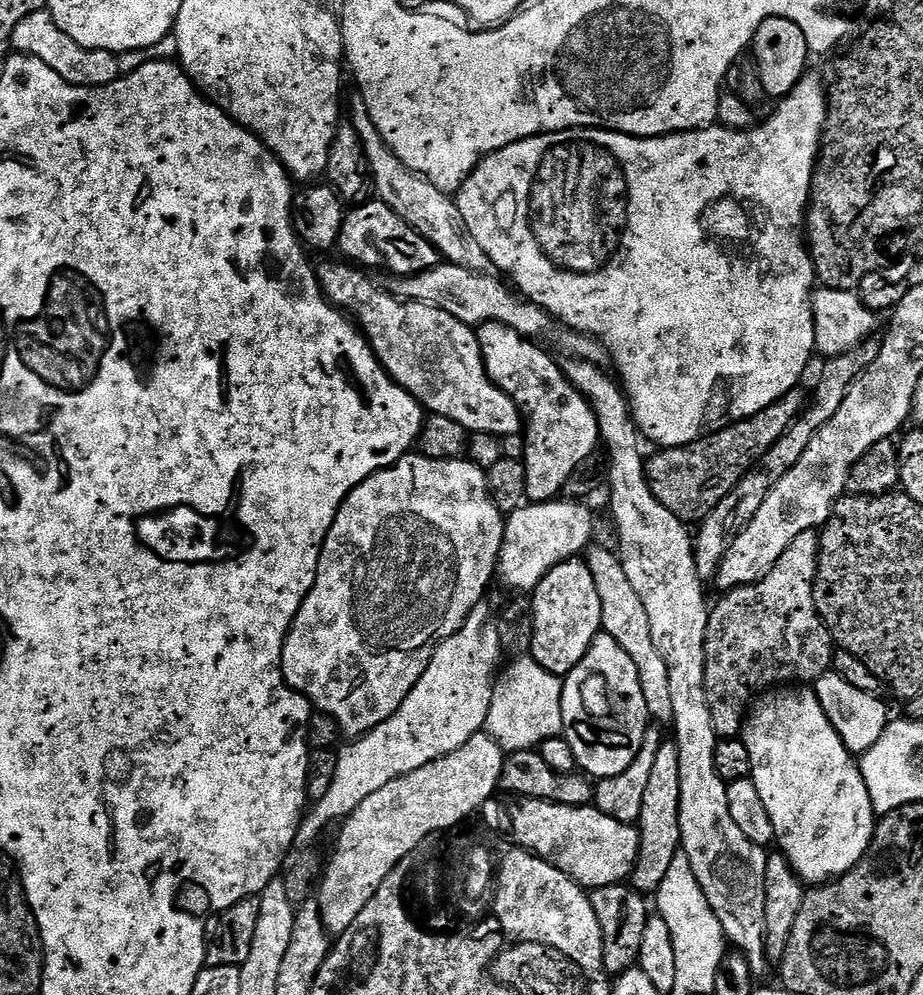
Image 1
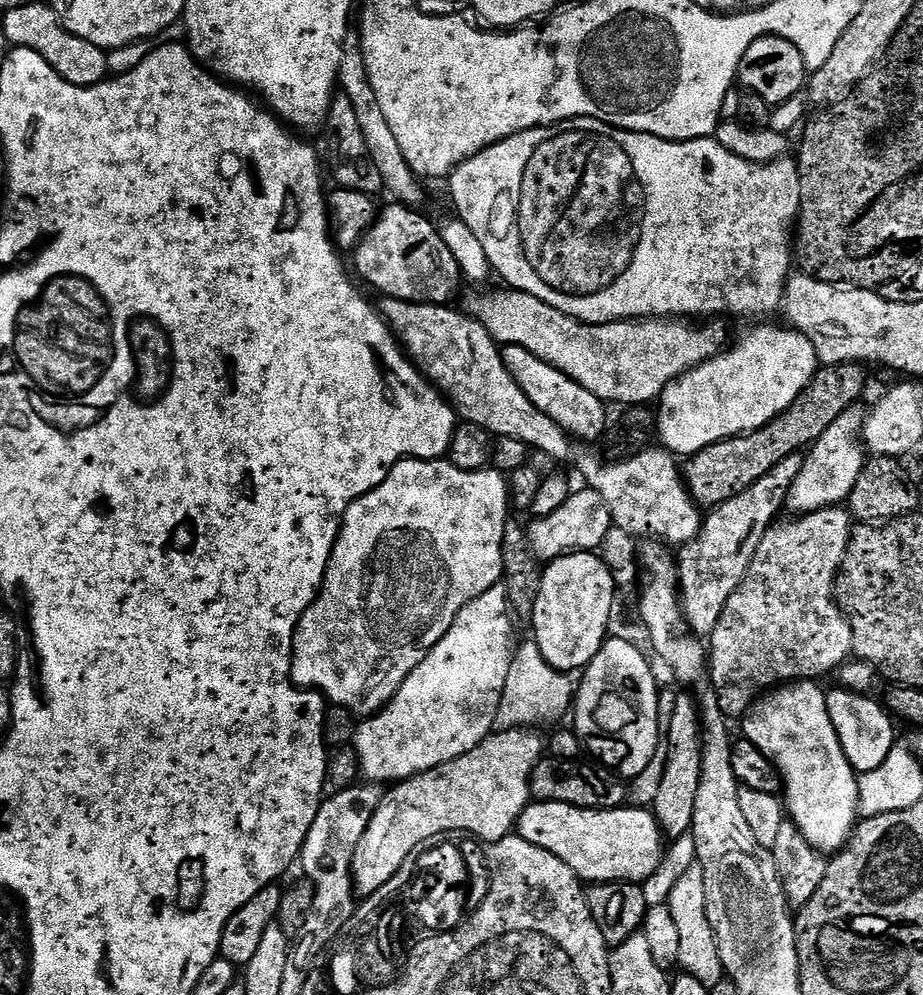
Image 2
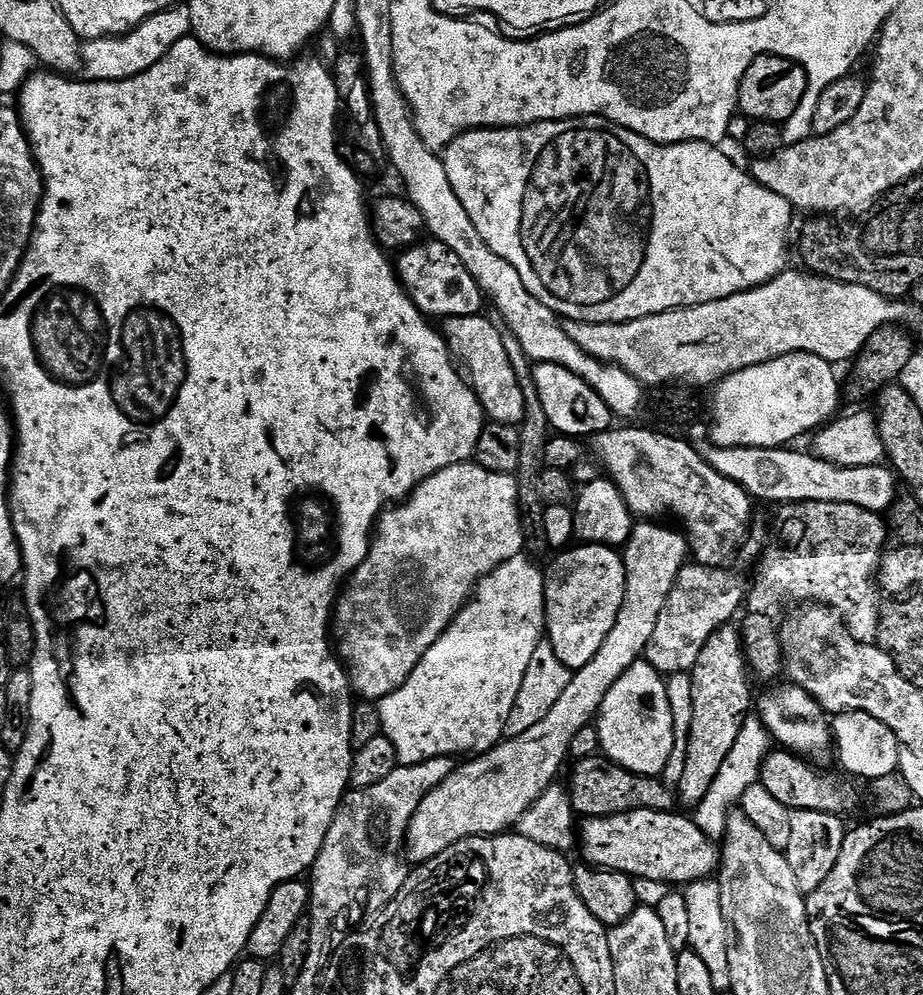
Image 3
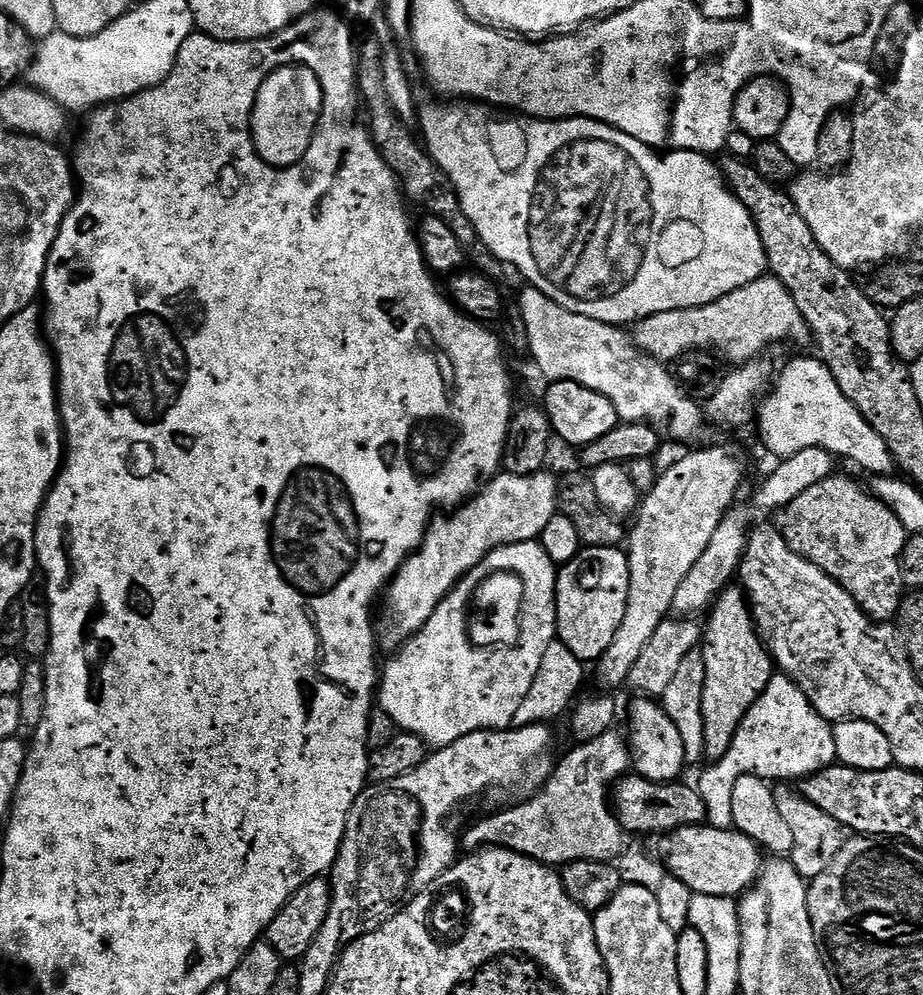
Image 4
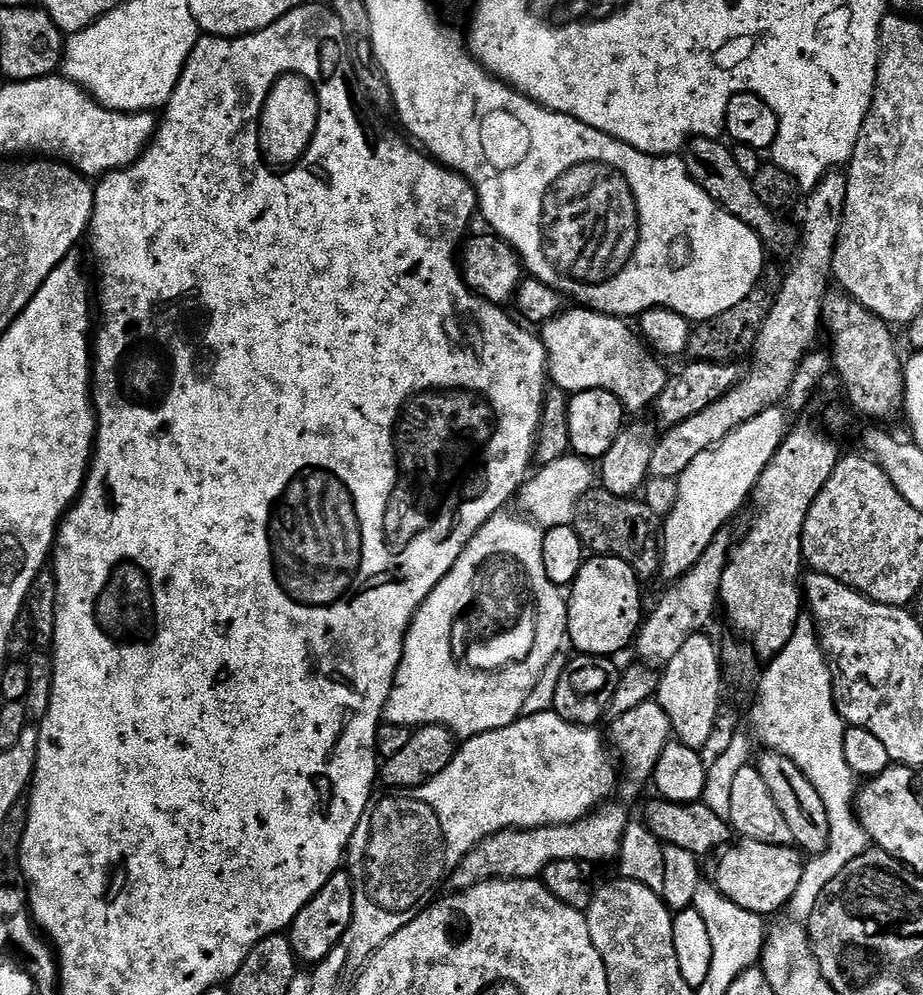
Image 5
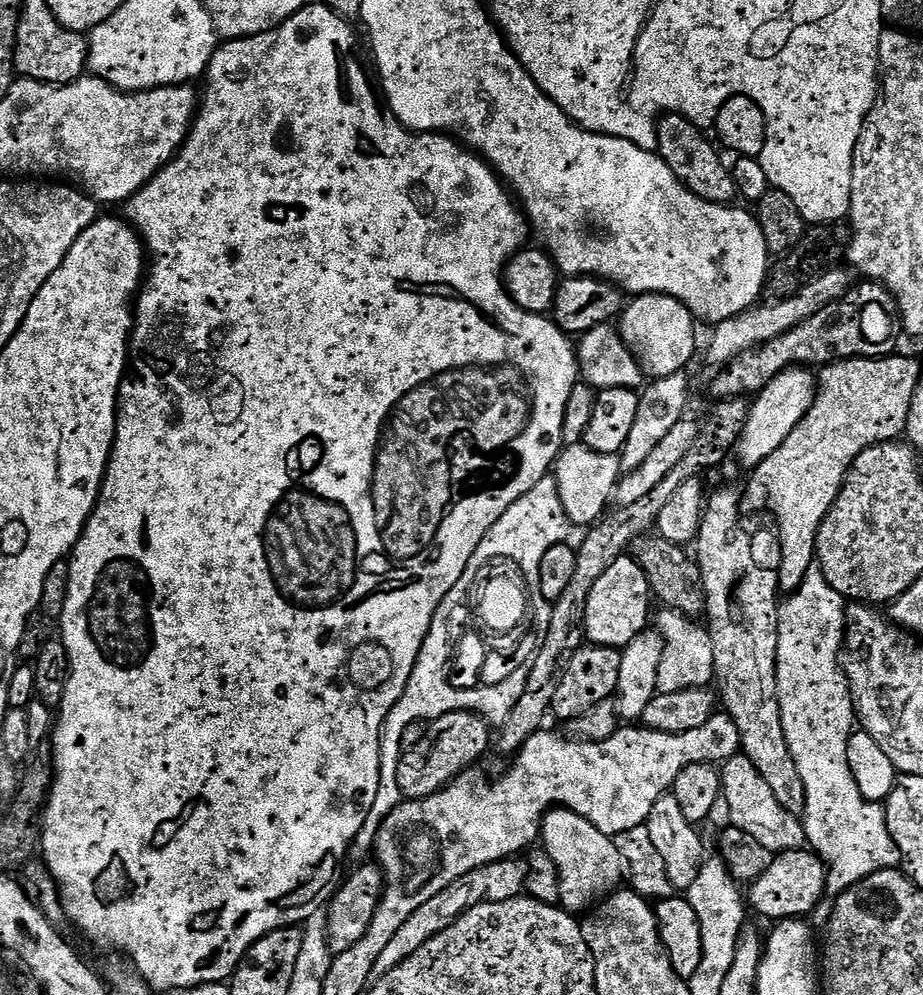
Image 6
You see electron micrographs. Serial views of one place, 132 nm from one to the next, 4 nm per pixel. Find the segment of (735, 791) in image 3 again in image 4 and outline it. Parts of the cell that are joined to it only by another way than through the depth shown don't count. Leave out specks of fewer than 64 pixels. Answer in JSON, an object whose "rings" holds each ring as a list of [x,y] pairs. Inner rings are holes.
{"rings":[[[773,675],[766,690],[750,706],[730,750],[718,761],[709,763],[700,776],[698,787],[706,802],[707,823],[714,828],[732,828],[732,799],[738,778],[757,776],[769,782],[797,782],[815,776],[837,763],[833,725],[822,719],[806,694],[788,676]]]}

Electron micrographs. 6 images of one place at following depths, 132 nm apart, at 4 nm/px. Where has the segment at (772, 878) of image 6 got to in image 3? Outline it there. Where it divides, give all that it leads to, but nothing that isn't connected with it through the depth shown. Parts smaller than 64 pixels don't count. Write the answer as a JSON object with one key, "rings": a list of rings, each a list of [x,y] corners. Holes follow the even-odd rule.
{"rings":[[[634,810],[623,812],[617,816],[593,816],[585,819],[578,828],[578,844],[584,847],[583,859],[594,868],[605,868],[611,872],[621,872],[637,880],[650,879],[667,886],[687,886],[694,880],[706,880],[717,875],[722,859],[721,849],[717,841],[711,840],[702,830],[693,827],[692,845],[685,856],[680,856],[680,832],[690,828],[684,820],[679,820],[672,812],[655,812],[654,810]]]}

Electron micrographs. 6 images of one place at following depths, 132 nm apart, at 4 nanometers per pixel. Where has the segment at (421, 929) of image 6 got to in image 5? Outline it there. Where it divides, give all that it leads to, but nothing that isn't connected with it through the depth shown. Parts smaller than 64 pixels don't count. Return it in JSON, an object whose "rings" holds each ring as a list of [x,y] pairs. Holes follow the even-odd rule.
{"rings":[[[605,803],[592,815],[573,824],[551,824],[545,828],[518,828],[486,838],[477,848],[470,850],[470,854],[466,854],[466,858],[462,858],[462,862],[458,862],[456,868],[452,869],[446,880],[447,887],[452,887],[451,891],[457,893],[478,886],[482,880],[534,880],[543,874],[546,866],[550,866],[550,862],[578,860],[591,866],[591,864],[600,864],[603,860],[615,861],[620,853],[623,834],[630,823],[630,817],[622,805],[612,803]]]}

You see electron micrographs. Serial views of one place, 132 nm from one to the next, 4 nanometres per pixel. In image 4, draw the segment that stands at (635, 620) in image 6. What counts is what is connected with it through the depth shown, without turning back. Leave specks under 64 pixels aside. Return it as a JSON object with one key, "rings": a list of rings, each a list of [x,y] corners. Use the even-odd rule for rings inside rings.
{"rings":[[[581,547],[580,552],[556,573],[556,634],[576,657],[599,661],[614,642],[626,614],[630,594],[627,551],[615,548]]]}

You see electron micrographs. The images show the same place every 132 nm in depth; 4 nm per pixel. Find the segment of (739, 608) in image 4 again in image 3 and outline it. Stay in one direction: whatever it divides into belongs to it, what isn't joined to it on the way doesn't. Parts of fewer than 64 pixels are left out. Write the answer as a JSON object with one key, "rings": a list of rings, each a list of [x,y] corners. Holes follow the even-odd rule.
{"rings":[[[725,626],[710,634],[710,642],[702,646],[702,654],[698,654],[698,662],[694,662],[690,675],[694,686],[694,718],[690,722],[688,749],[681,767],[684,769],[680,772],[678,800],[681,805],[695,806],[706,798],[710,782],[718,778],[722,762],[726,762],[730,750],[734,750],[734,742],[738,742],[744,721],[749,719],[751,712],[748,711],[754,708],[753,681],[748,660],[744,657],[741,629]]]}

